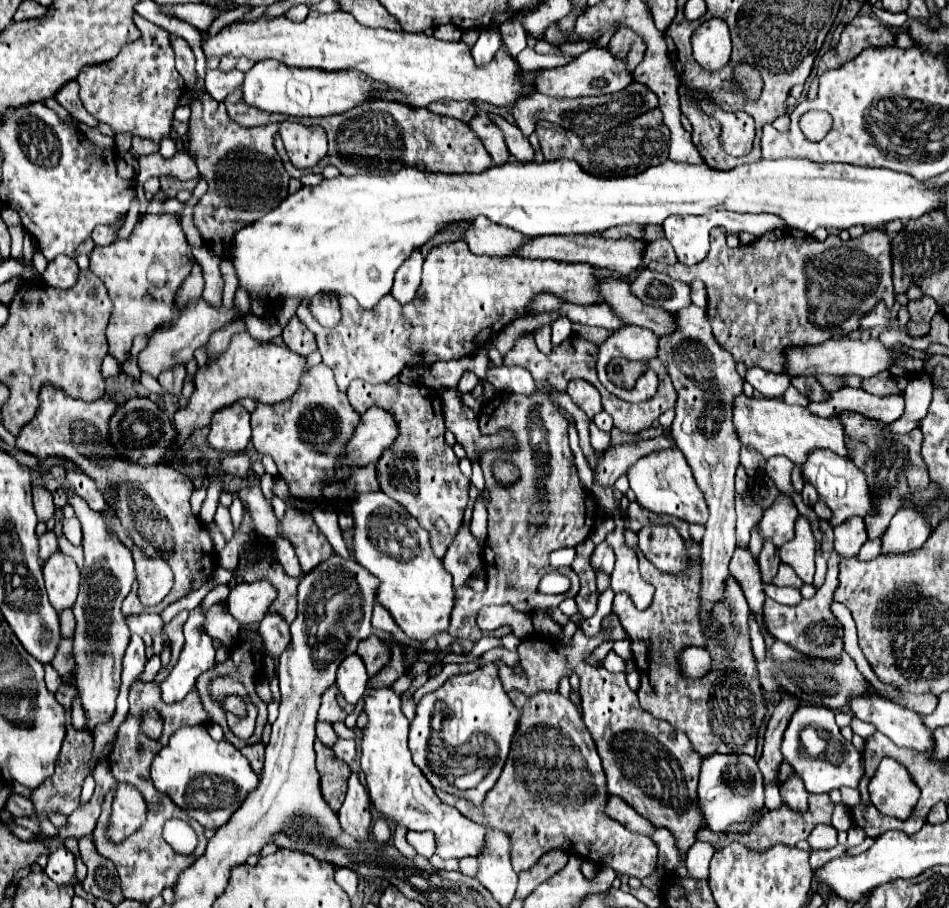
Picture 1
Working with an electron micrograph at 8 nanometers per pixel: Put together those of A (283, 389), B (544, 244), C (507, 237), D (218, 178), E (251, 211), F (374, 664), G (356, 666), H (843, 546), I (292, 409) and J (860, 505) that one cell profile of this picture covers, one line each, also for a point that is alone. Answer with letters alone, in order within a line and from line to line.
A
B
C
D E
F
G
H
I
J

